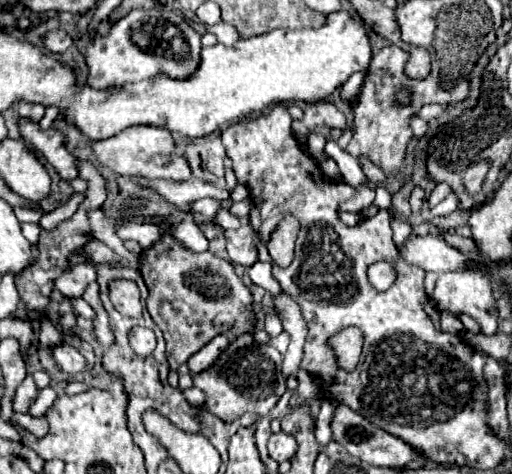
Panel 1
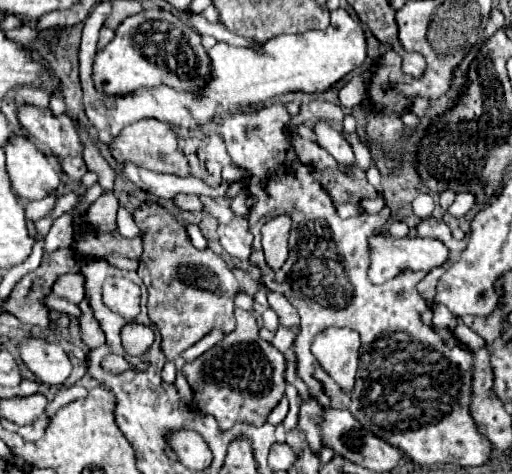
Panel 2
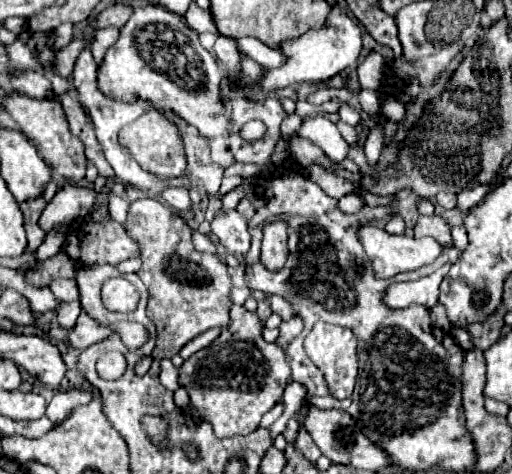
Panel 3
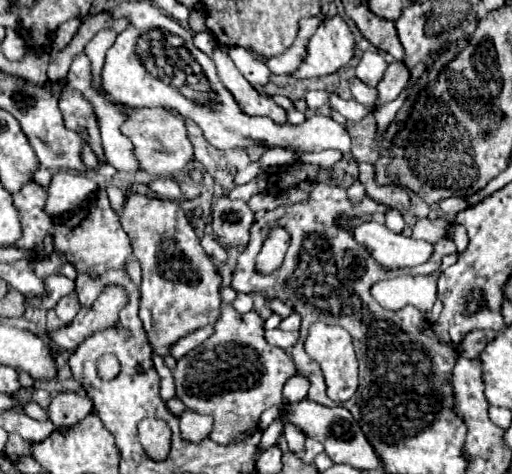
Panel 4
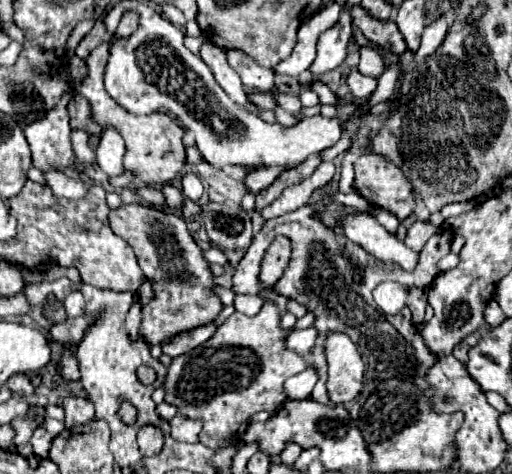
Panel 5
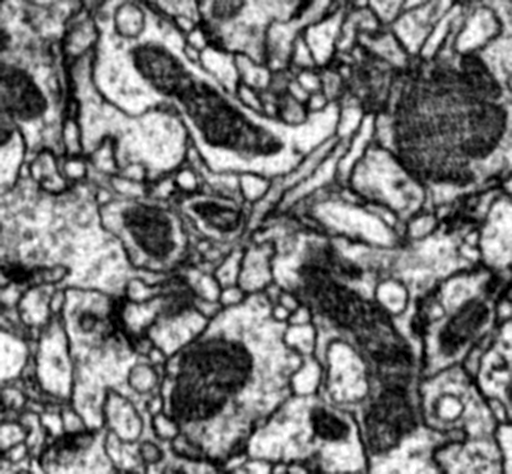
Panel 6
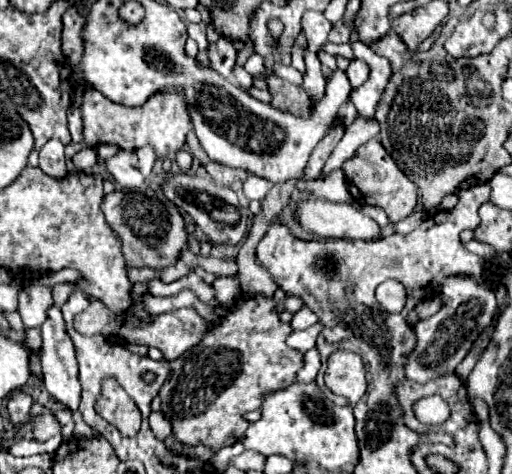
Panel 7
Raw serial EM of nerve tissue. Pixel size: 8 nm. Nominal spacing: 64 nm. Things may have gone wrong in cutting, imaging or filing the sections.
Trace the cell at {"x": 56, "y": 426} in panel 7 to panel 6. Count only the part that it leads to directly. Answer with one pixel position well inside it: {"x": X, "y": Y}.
{"x": 37, "y": 433}

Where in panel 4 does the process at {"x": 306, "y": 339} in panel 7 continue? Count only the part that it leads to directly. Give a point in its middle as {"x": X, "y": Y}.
{"x": 278, "y": 338}

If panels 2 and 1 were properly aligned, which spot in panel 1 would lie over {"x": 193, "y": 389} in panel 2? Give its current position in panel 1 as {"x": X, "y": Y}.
{"x": 195, "y": 395}

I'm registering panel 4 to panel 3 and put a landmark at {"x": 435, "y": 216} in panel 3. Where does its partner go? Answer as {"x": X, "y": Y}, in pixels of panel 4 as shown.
{"x": 437, "y": 216}

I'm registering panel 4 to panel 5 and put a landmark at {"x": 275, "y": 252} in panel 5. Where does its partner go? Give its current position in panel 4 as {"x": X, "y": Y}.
{"x": 269, "y": 249}

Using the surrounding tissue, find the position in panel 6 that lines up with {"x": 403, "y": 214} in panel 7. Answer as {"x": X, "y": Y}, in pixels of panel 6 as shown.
{"x": 409, "y": 215}

